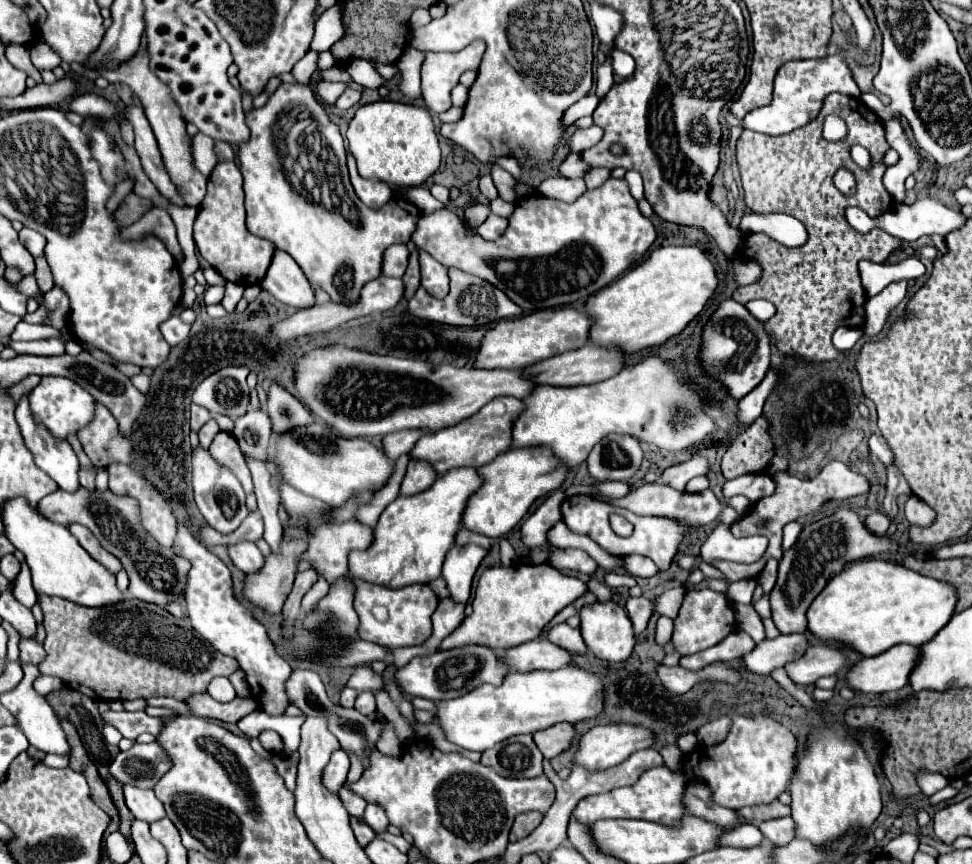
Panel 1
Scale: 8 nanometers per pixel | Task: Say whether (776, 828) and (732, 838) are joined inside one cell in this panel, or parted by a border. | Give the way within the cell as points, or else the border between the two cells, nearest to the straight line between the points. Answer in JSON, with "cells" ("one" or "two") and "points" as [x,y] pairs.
{"cells":"two","points":[[738,825],[755,825],[755,827],[758,827],[759,831],[761,831],[761,833],[763,833],[763,835],[766,838]]}

